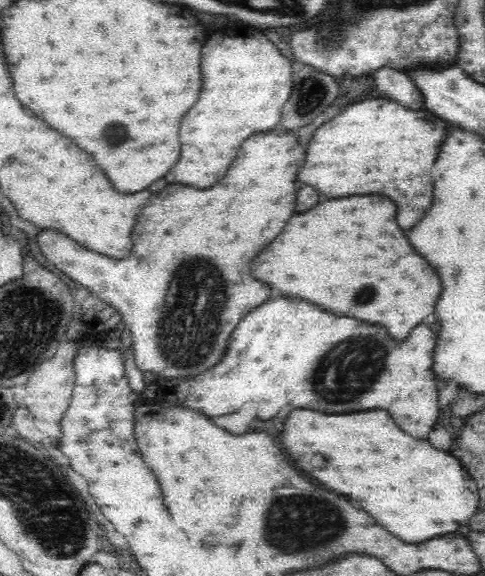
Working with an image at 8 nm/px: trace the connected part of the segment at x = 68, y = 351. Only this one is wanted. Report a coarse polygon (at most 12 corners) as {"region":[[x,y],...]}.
{"region":[[63,339],[24,386],[35,419],[61,421],[77,341]]}

